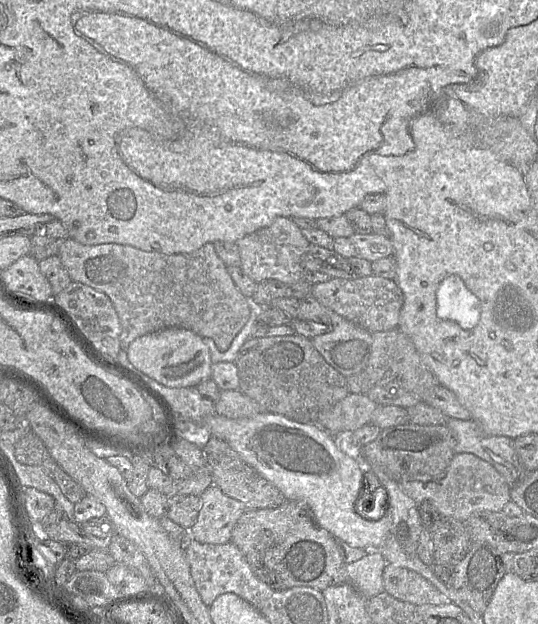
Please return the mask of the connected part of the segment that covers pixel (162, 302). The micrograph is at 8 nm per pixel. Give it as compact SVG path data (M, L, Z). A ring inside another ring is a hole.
M69 237L57 255L72 281L90 286L110 298L121 323L121 350L127 350L136 338L145 334L169 327L182 327L202 338L213 339L219 351L226 352L250 317L246 297L235 286L212 243L206 243L192 253L164 254L118 243L84 245Z

